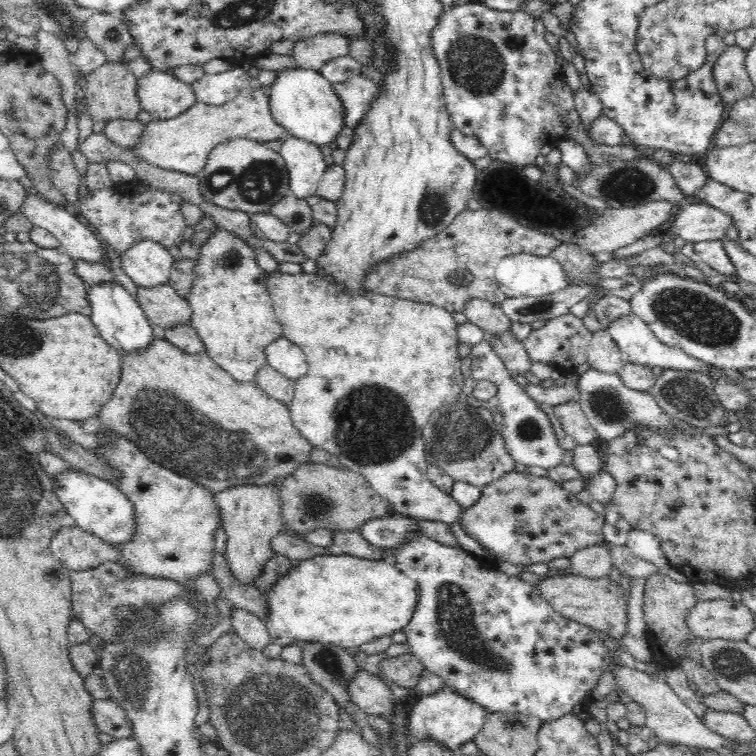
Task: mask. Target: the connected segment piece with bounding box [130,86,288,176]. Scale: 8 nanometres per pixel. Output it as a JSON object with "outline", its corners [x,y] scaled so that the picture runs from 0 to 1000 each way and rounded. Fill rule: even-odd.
{"outline":[[[331,114],[323,116],[310,132],[294,140],[278,140],[278,138],[257,138],[246,148],[241,148],[233,156],[225,159],[201,159],[193,164],[185,185],[177,196],[172,196],[175,206],[185,214],[204,220],[209,225],[235,228],[246,233],[259,233],[270,225],[275,204],[288,196],[288,190],[296,190],[302,185],[336,185],[341,190],[381,183],[381,172],[365,164],[357,148],[357,130],[349,122],[339,122]]]}

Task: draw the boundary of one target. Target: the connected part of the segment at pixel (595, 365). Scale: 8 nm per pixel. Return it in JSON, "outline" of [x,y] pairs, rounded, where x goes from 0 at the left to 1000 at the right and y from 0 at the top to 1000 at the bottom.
{"outline":[[[799,437],[783,442],[783,455],[778,460],[778,481],[783,484],[783,489],[820,495],[820,489],[833,479],[833,471],[820,463],[807,442],[802,442]]]}

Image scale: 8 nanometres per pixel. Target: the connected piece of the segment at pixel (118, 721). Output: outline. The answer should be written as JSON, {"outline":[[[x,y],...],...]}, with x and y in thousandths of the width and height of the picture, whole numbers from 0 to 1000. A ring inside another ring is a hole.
{"outline":[[[146,923],[124,926],[122,937],[119,937],[119,947],[122,947],[124,958],[130,960],[130,968],[143,971],[151,979],[164,979],[175,968],[172,955],[167,952],[167,944]]]}

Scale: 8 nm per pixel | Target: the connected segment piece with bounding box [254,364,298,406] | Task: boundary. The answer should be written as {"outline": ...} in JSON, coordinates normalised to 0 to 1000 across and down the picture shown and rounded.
{"outline":[[[349,484],[347,489],[341,489],[336,508],[341,513],[347,513],[357,526],[384,537],[389,524],[392,524],[392,505],[394,503],[384,503],[381,497],[373,497],[368,489],[362,489],[360,484]]]}

